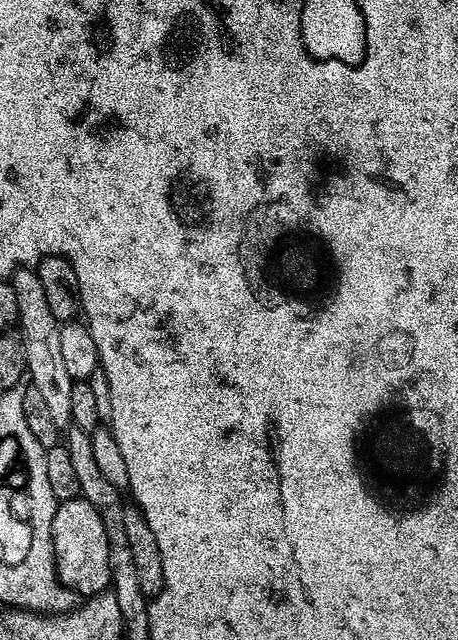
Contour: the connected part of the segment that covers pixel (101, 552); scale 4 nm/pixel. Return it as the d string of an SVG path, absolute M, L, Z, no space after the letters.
M81 498L61 501L52 519L51 540L55 546L55 570L63 588L79 597L89 598L111 587L108 534L92 502Z

